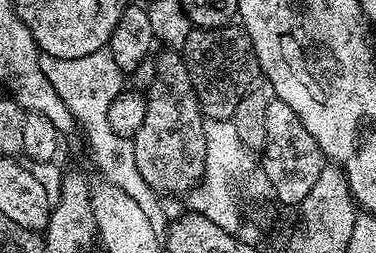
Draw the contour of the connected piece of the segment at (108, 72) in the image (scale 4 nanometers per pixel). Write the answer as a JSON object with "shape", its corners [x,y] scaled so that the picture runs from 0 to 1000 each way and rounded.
{"shape":[[[271,194],[253,209],[231,209],[231,225],[136,225],[120,217],[109,237],[109,269],[120,277],[125,320],[157,368],[168,415],[194,455],[207,490],[226,510],[226,534],[237,557],[237,597],[247,609],[247,644],[271,711],[306,731],[348,794],[391,842],[391,874],[402,881],[402,905],[428,937],[444,913],[444,862],[439,866],[439,818],[428,806],[431,775],[391,715],[380,715],[380,684],[370,684],[370,652],[359,652],[359,573],[351,549],[316,542],[306,510],[295,510],[295,478],[285,478],[285,431],[295,431],[295,399],[316,383],[316,368],[335,340],[338,312],[306,257],[306,225],[295,225],[287,194]]]}

